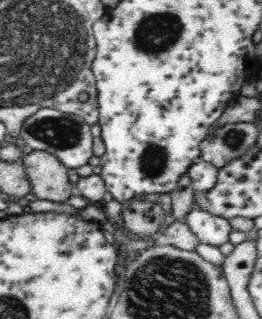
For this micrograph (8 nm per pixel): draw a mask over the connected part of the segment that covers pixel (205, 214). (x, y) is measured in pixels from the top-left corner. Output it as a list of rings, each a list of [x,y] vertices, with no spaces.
[[[195,203],[189,209],[183,222],[195,233],[199,242],[217,247],[228,241],[232,229],[230,220],[212,214],[199,203]]]

